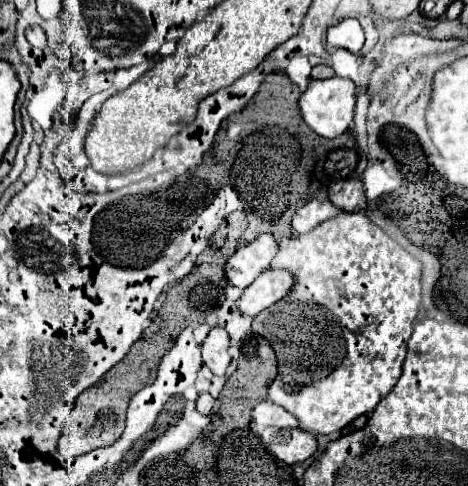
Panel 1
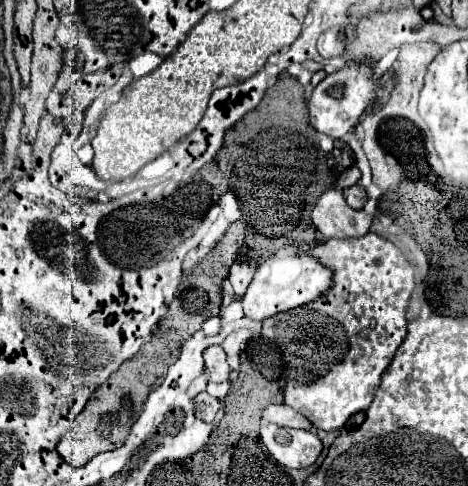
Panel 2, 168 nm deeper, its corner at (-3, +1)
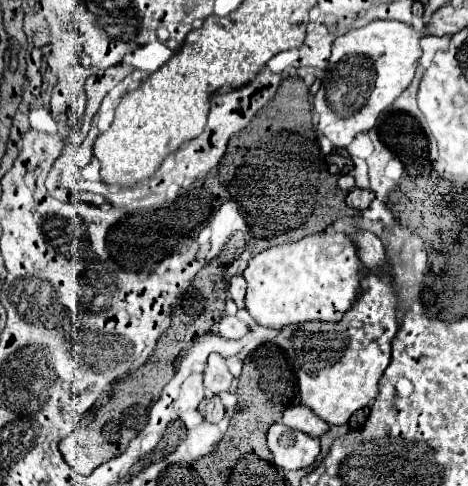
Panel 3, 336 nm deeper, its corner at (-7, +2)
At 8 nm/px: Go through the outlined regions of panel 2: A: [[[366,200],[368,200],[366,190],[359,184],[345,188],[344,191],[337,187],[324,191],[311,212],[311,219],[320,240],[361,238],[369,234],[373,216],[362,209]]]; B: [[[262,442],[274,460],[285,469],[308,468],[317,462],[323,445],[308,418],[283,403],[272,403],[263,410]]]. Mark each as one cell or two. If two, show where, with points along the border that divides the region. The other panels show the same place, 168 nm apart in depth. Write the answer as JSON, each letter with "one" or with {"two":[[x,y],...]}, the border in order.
{"A":{"two":[[343,191],[342,194],[345,201],[351,207],[361,209]]},"B":{"two":[[272,423],[279,426],[313,430]]}}

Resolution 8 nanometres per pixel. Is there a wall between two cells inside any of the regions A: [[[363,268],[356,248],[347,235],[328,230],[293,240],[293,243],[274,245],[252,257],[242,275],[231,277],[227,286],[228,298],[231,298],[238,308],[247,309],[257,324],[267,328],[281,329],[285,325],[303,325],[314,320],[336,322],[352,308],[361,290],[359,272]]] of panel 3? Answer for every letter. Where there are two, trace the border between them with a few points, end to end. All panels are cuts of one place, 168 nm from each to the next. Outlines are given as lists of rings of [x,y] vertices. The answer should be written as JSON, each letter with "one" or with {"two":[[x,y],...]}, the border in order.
{"A":{"two":[[242,274],[246,281],[245,307]]}}

